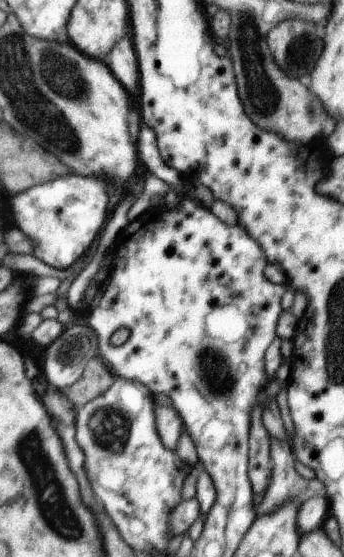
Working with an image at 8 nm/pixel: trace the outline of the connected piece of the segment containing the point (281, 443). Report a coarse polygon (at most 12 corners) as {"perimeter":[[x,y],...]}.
{"perimeter":[[270,437],[272,477],[258,515],[288,497],[324,495],[318,479],[294,469],[287,439]]}

